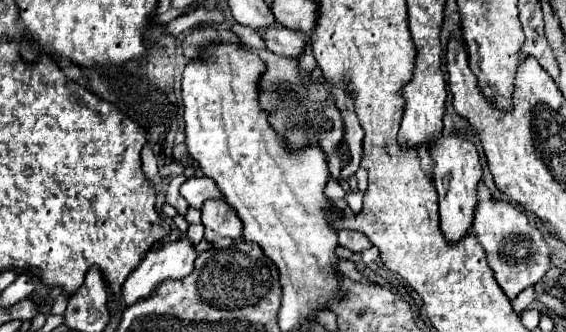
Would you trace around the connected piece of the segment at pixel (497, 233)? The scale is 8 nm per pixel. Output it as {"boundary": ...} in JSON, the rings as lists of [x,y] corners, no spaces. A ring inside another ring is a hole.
{"boundary":[[[479,201],[475,209],[473,229],[487,253],[487,263],[493,269],[497,283],[509,299],[517,297],[517,293],[521,293],[525,287],[535,285],[549,271],[549,247],[545,243],[543,233],[537,227],[533,227],[527,215],[513,207],[509,201]]]}

